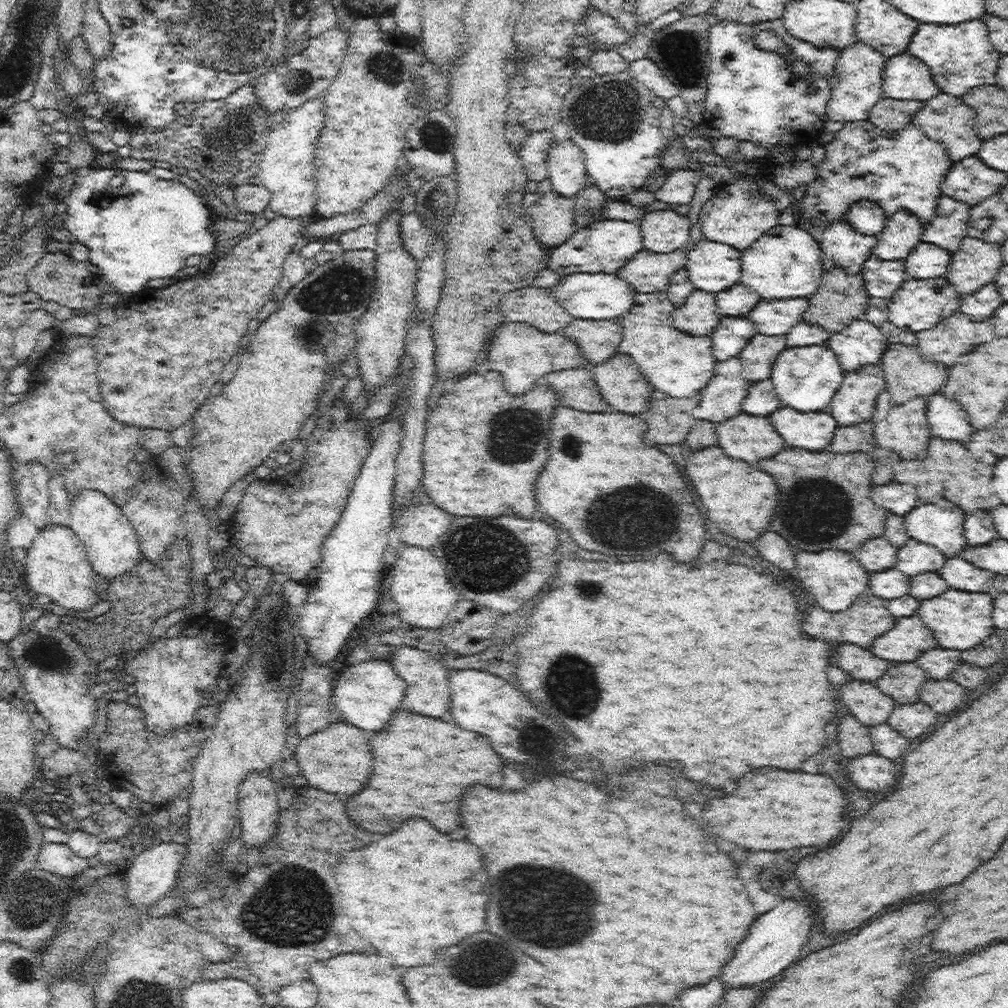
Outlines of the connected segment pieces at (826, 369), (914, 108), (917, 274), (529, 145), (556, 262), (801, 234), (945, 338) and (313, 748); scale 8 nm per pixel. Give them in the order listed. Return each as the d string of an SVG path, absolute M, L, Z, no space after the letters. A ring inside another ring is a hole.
M808 345L783 350L776 360L771 379L782 407L797 410L798 413L819 413L828 410L834 395L841 387L845 373L836 353L830 347Z
M897 99L880 100L869 114L869 120L878 128L888 131L906 129L913 118L926 106L926 101L898 101Z
M922 242L912 251L905 261L907 278L924 279L942 278L947 272L952 255L939 246Z
M541 130L530 133L526 142L518 151L522 164L528 172L530 181L537 183L549 178L548 159L551 150L560 142L555 139L554 133L548 130Z
M608 218L594 223L590 228L577 229L574 236L564 244L549 251L549 266L560 274L587 273L592 271L607 271L615 274L627 261L645 249L639 221L610 220Z
M776 226L764 234L752 248L744 252L742 282L752 286L762 298L804 298L818 290L824 276L822 268L822 248L818 239L814 240L808 230L796 226Z
M954 312L950 318L944 318L936 328L918 334L918 344L920 344L920 352L924 354L926 360L936 360L936 362L944 362L946 366L954 366L962 356L970 354L974 348L978 348L984 342L992 342L996 338L996 318L990 316L984 322L972 322L962 312Z
M343 721L303 738L295 748L294 757L307 780L307 786L328 794L346 796L356 796L360 790L364 790L374 770L372 748L366 734L368 732Z

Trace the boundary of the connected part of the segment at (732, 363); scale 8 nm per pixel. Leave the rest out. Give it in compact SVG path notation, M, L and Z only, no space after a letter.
M734 357L716 365L716 374L696 401L693 416L716 425L743 412L743 402L752 382L743 377L743 364Z

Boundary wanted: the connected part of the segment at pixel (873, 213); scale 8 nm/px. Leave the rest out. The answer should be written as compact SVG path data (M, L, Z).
M868 201L856 203L848 210L845 221L863 236L878 236L886 228L886 215L880 206Z

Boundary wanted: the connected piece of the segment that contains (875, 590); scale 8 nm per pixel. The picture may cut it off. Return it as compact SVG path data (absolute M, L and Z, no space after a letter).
M895 568L883 570L871 575L869 586L872 595L883 599L897 599L909 594L911 585L910 577Z

